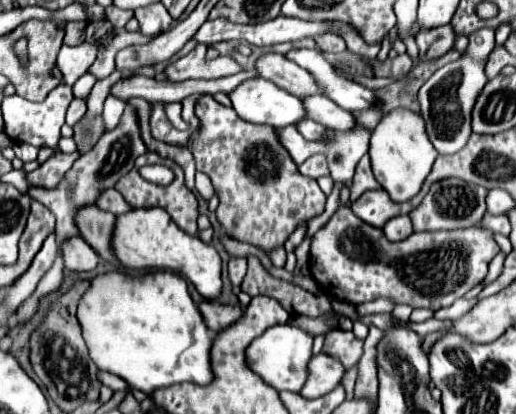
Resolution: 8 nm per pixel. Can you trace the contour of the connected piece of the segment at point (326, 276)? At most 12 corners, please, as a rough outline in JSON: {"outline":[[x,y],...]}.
{"outline":[[348,206],[310,274],[354,306],[454,304],[500,252],[482,226],[390,242]]}

